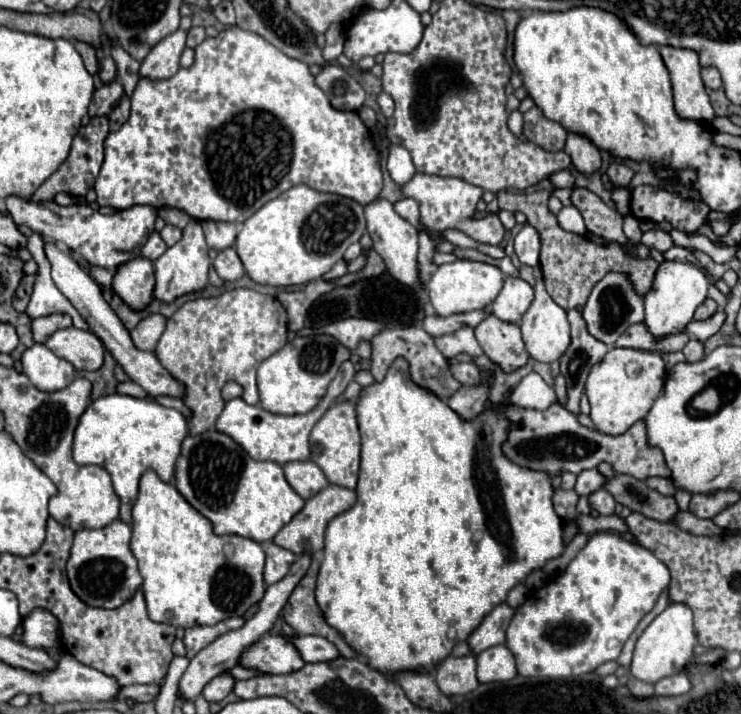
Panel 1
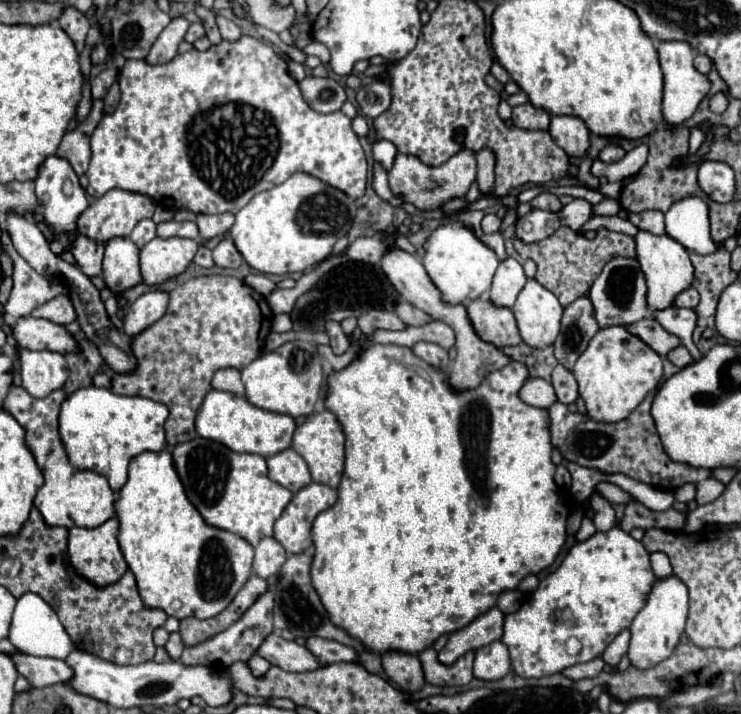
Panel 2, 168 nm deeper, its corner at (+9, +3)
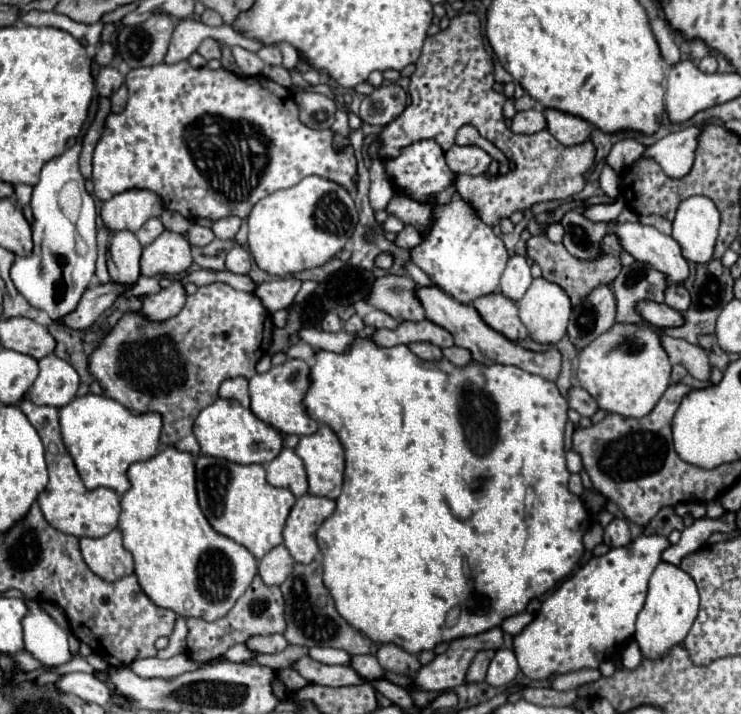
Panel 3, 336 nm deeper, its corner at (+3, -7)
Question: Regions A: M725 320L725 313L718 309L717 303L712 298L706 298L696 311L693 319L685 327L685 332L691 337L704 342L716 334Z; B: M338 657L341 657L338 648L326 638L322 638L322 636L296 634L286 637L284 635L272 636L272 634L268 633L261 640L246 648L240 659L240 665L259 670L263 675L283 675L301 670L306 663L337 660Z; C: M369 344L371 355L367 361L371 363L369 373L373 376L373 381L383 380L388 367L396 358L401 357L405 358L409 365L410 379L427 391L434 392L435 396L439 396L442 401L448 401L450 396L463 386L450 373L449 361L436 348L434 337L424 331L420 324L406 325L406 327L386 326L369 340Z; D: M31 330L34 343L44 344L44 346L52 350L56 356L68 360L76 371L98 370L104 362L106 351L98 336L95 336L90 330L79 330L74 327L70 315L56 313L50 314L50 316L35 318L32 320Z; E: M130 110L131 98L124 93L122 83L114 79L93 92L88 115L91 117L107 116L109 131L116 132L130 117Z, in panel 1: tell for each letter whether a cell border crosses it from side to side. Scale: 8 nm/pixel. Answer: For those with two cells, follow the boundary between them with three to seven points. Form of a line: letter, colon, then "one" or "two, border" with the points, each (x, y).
A: two, border (717, 308), (712, 315), (705, 319), (693, 319)
B: two, border (289, 637), (289, 641), (307, 662)
C: one
D: two, border (73, 325), (54, 331), (44, 343)
E: two, border (123, 92), (117, 104), (106, 115)

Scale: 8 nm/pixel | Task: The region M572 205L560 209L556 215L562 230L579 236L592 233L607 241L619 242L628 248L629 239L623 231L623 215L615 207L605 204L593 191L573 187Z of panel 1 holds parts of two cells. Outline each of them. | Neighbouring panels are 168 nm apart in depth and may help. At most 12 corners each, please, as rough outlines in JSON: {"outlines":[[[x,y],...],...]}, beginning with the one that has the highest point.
{"outlines":[[[573,187],[587,233],[628,248],[623,215],[593,191]],[[576,206],[562,207],[556,218],[562,230],[587,235]]]}

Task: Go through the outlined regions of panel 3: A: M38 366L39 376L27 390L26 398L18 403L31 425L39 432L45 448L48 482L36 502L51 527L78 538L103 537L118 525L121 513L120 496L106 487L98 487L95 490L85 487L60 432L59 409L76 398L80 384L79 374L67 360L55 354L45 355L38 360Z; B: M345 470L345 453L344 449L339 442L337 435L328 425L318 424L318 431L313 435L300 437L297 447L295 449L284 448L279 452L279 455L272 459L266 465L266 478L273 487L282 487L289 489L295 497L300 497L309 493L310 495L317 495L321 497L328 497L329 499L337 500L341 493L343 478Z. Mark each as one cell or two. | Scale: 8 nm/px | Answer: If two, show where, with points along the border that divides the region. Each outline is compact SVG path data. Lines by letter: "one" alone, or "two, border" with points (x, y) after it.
A: two, border (25, 398), (36, 404), (55, 406), (58, 409)
B: two, border (294, 449), (294, 453), (304, 466), (308, 492)

